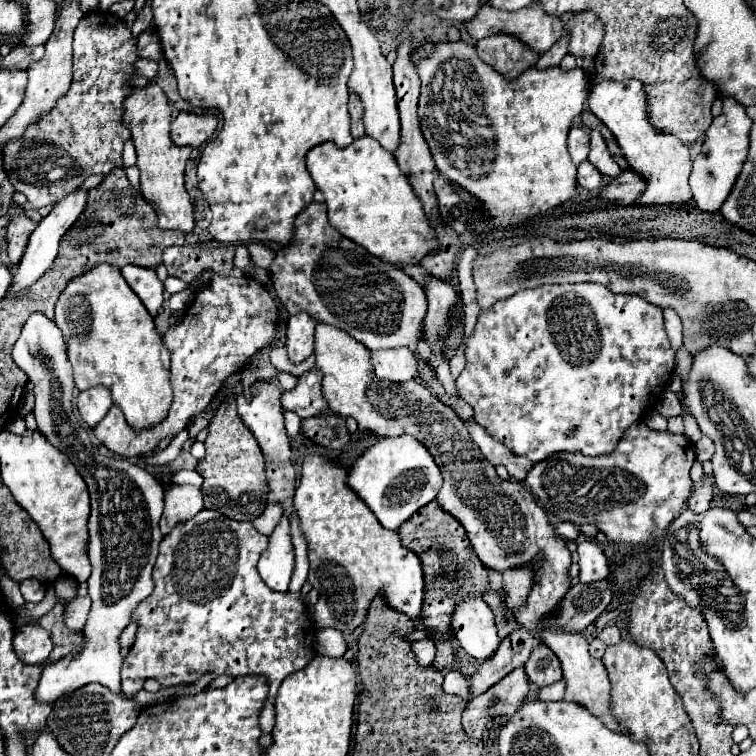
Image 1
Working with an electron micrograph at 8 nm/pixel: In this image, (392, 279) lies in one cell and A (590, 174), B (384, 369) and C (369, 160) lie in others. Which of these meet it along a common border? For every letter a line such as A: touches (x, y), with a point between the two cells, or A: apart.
A: apart
B: touches (394, 347)
C: touches (354, 240)

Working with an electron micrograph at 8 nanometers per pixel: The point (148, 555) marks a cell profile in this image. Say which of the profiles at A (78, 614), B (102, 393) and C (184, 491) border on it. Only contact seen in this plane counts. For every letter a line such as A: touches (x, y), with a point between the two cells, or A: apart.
A: touches (89, 611)
B: touches (81, 421)
C: touches (161, 514)

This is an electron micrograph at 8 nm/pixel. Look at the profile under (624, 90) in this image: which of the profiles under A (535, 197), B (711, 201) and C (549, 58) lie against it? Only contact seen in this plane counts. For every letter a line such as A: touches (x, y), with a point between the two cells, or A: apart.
A: touches (587, 96)
B: touches (688, 182)
C: apart

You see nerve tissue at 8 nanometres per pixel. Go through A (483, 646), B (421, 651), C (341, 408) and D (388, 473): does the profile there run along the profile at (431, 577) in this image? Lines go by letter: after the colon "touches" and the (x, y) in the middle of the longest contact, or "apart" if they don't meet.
A: touches (457, 602)
B: touches (436, 648)
C: touches (464, 530)
D: touches (414, 513)

